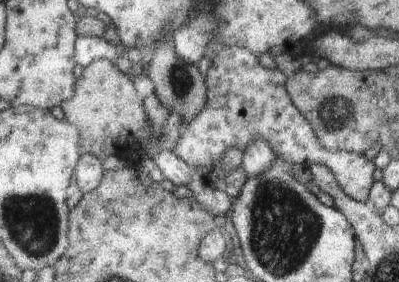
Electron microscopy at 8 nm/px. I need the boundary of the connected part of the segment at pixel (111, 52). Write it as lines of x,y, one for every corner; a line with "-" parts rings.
78,37
76,42
76,62
83,68
99,59
109,59
115,63
123,55
127,56
127,52
121,45
115,46
103,37

